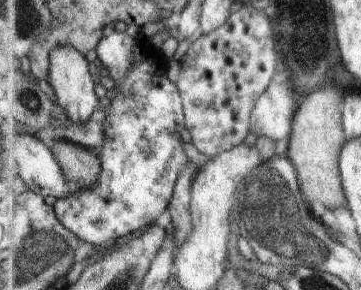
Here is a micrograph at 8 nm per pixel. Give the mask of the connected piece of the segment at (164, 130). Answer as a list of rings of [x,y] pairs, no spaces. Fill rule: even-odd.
[[[115,31],[104,38],[96,50],[98,57],[109,71],[108,76],[117,82],[113,92],[110,93],[111,105],[104,110],[108,116],[104,120],[106,142],[97,149],[103,162],[103,169],[99,181],[89,187],[87,184],[78,185],[77,191],[72,191],[53,201],[57,213],[69,229],[78,233],[88,243],[108,246],[121,242],[126,236],[138,230],[156,225],[158,218],[171,207],[180,177],[193,162],[188,156],[186,138],[184,138],[184,132],[189,128],[185,98],[179,83],[168,76],[169,57],[163,55],[163,49],[152,50],[146,43],[143,32],[139,37],[134,37],[126,32]],[[136,46],[139,46],[144,54],[141,62],[138,62],[138,54],[134,52]]]

